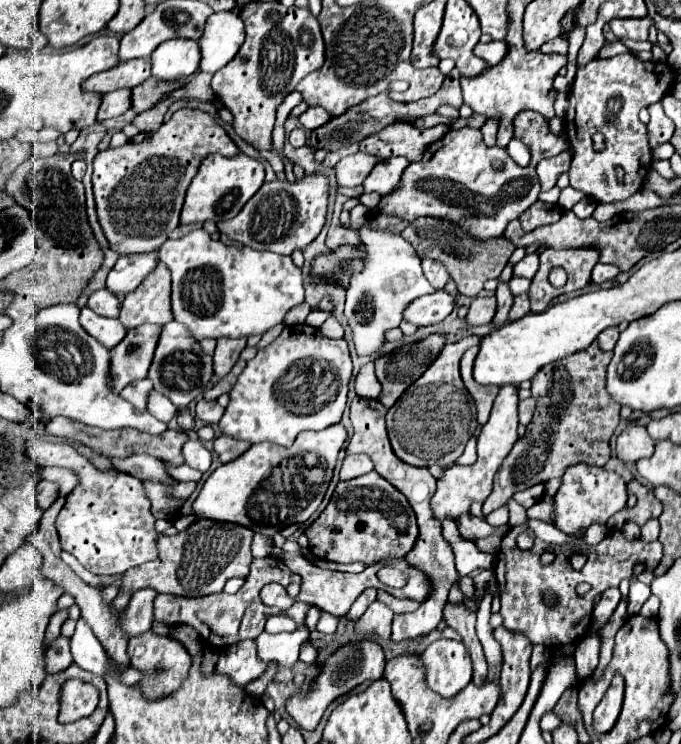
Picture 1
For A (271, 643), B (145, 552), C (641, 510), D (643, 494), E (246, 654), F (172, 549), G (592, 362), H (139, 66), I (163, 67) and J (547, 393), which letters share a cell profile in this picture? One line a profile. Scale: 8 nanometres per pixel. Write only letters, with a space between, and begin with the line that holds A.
A
B
C D
E
F
G J
H
I

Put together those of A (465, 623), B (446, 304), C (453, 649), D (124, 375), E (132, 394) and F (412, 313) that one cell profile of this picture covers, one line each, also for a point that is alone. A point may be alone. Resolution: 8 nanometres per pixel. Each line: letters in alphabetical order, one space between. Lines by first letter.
A
B F
C
D
E

